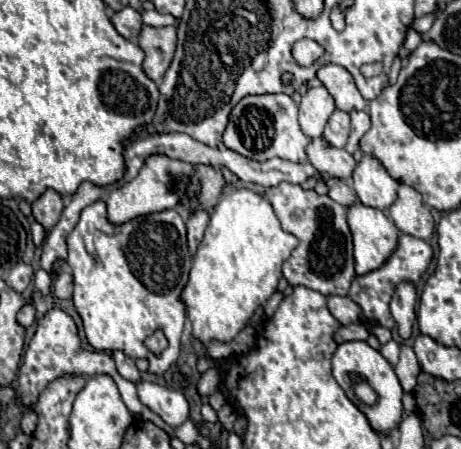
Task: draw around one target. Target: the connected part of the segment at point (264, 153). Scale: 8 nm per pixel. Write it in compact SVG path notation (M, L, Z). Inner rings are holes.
M286 94L246 96L240 100L240 104L232 108L232 116L222 140L226 140L226 148L258 162L282 158L302 164L308 160L306 146L310 144L310 138L302 134L298 124L298 106Z

